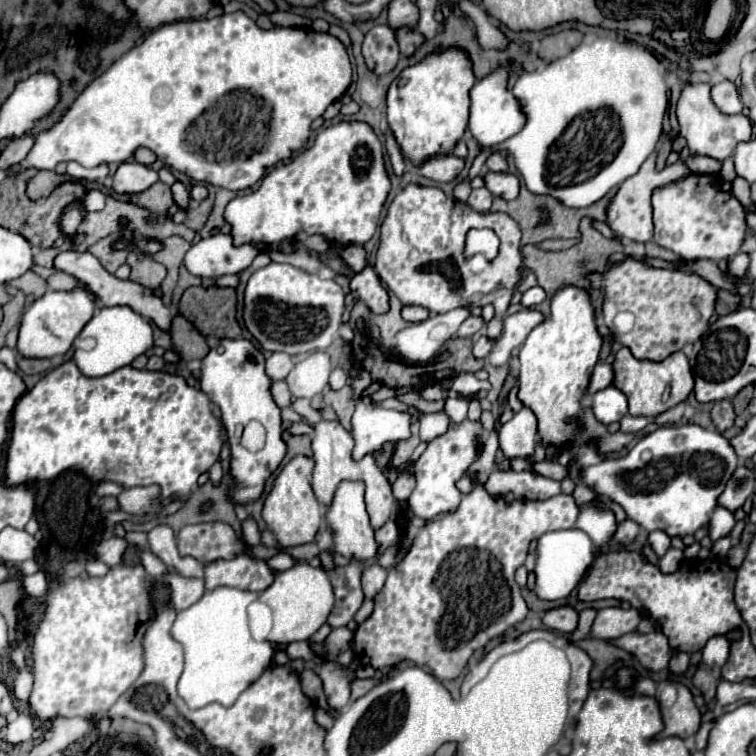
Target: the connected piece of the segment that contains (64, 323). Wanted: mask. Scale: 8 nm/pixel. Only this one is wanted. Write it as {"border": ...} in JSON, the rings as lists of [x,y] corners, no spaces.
{"border":[[[77,286],[69,292],[57,292],[57,290],[45,292],[29,306],[29,310],[21,318],[19,340],[17,340],[19,354],[25,358],[63,356],[71,348],[73,340],[83,330],[83,326],[91,320],[95,308],[97,308],[97,296],[85,286]]]}

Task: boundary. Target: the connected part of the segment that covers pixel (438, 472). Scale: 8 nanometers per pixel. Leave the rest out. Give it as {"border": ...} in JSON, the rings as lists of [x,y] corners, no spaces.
{"border":[[[463,420],[461,424],[453,426],[447,434],[431,440],[427,444],[427,450],[421,454],[421,458],[413,466],[413,476],[417,480],[417,486],[413,494],[407,500],[407,510],[423,520],[433,520],[439,514],[455,512],[463,494],[457,488],[457,480],[465,476],[467,468],[477,460],[479,446],[485,442],[487,432],[483,430],[481,422]]]}

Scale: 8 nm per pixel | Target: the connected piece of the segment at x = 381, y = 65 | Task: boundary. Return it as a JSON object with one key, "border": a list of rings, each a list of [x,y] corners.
{"border":[[[373,26],[363,40],[363,56],[375,74],[391,72],[399,60],[395,32],[389,26]]]}

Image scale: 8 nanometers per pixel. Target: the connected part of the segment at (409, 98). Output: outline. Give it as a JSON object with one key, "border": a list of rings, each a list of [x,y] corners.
{"border":[[[443,48],[427,54],[419,64],[407,66],[389,86],[387,122],[403,154],[415,164],[423,156],[451,152],[461,140],[469,120],[469,90],[475,84],[473,62],[463,48]]]}

